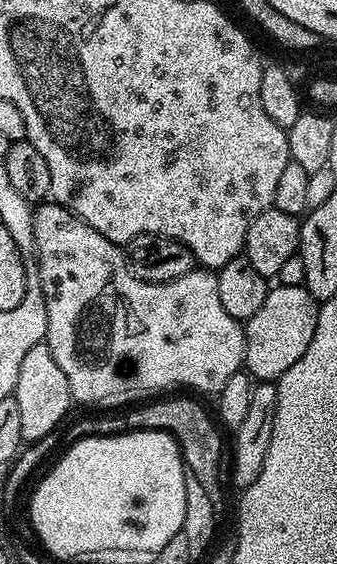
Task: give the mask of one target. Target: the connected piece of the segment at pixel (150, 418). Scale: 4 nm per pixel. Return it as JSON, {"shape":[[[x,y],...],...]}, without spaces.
{"shape":[[[171,396],[160,397],[163,398],[160,400],[160,402],[151,402],[148,404],[148,406],[135,406],[132,408],[132,410],[125,411],[124,414],[107,414],[104,416],[104,418],[83,418],[80,420],[80,422],[73,423],[72,426],[69,427],[67,431],[65,431],[66,429],[62,431],[62,434],[64,433],[63,434],[63,438],[65,440],[64,443],[70,444],[72,442],[79,442],[83,438],[89,438],[92,436],[110,436],[113,434],[125,434],[133,430],[166,430],[167,433],[170,434],[171,437],[175,439],[176,444],[179,446],[179,453],[183,455],[183,464],[184,467],[186,467],[186,469],[189,471],[190,477],[197,479],[198,482],[200,482],[201,485],[205,487],[205,496],[209,500],[213,500],[217,504],[222,503],[223,490],[221,487],[219,487],[219,461],[221,461],[223,458],[223,438],[221,435],[219,435],[220,427],[217,425],[216,419],[212,417],[212,415],[211,419],[210,416],[207,415],[206,408],[203,407],[201,403],[194,402],[194,400],[191,398],[167,398],[167,397]]]}

